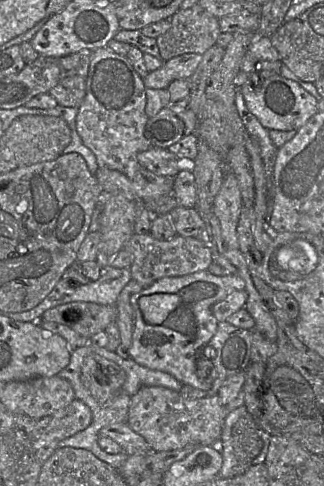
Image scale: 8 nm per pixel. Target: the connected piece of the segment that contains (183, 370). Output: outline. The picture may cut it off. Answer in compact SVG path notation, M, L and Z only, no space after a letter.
M205 270L185 276L161 278L133 294L130 298L133 309L133 335L131 346L127 351L128 357L144 367L172 375L183 385L209 390L216 379L216 370L210 357L203 353L203 348L216 334L219 323L212 313L212 306L231 293L244 289L245 283L239 276L233 274L215 276Z

